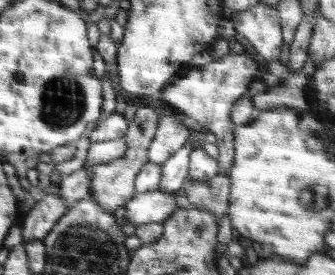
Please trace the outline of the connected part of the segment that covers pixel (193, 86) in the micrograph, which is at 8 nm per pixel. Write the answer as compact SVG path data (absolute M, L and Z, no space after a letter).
M247 46L241 54L229 53L219 61L190 70L161 92L160 98L165 107L169 107L174 113L195 119L206 131L216 135L216 145L219 149L218 174L228 174L234 164L236 127L230 118L233 104L248 92L252 81L259 80L262 73L259 65L263 61L256 50Z

